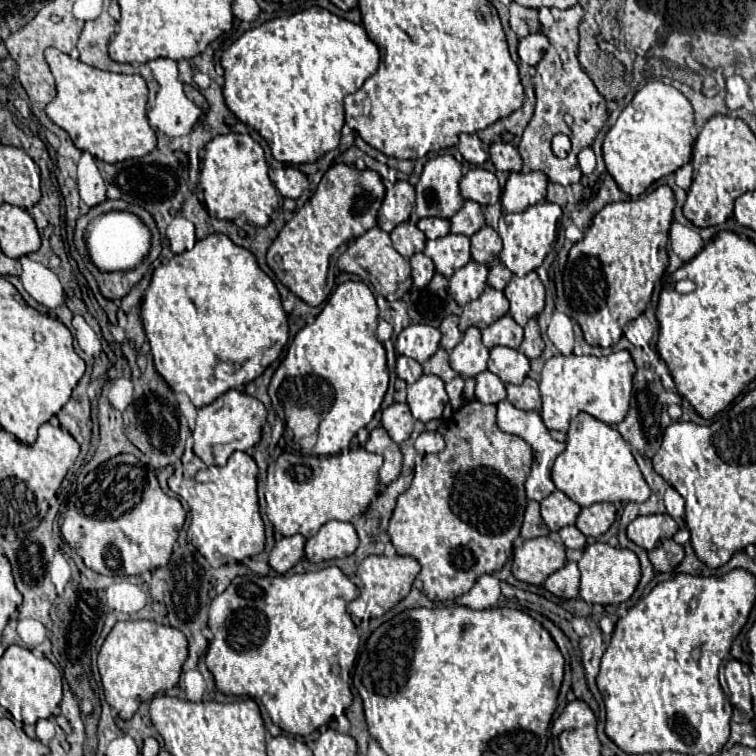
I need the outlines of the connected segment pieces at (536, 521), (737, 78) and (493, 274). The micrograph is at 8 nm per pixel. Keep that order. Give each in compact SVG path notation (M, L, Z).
M529 501L527 509L525 509L523 527L521 527L521 537L523 539L533 539L533 537L541 537L541 535L549 535L549 527L541 519L539 503L537 501Z
M733 75L727 79L727 97L725 97L729 109L743 107L749 101L749 85L741 75Z
M495 263L495 265L491 265L491 267L489 267L487 283L489 283L493 289L503 291L503 289L505 289L505 285L509 283L511 275L513 275L513 273L511 273L503 263Z

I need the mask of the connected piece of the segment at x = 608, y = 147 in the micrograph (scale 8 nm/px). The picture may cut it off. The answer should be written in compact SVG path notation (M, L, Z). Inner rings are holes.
M649 81L643 85L631 103L621 111L617 123L609 129L603 141L603 159L619 189L627 195L641 195L663 175L675 173L691 161L693 147L693 107L689 99L673 85Z

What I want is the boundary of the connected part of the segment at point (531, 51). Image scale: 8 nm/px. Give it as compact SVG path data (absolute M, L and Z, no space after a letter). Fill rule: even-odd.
M531 33L529 37L519 39L519 57L529 65L537 65L547 49L549 41L543 33Z

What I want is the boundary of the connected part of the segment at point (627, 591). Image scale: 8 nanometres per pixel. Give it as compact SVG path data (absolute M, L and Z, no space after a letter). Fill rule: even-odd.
M589 543L583 551L583 557L579 559L579 571L581 571L581 585L579 585L579 597L587 603L601 603L601 605L613 605L627 601L639 579L641 579L641 567L639 559L633 551L611 547L607 543Z

